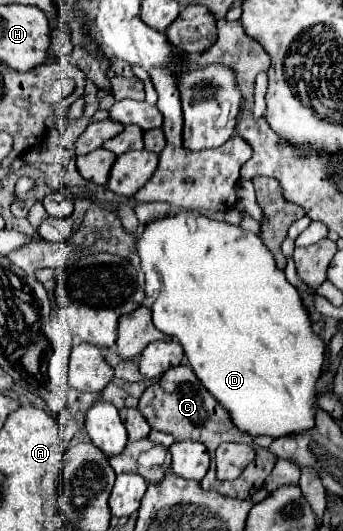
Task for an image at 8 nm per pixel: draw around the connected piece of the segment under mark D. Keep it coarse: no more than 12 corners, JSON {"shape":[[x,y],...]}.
{"shape":[[257,234],[137,236],[153,324],[237,430],[311,430],[325,342]]}

